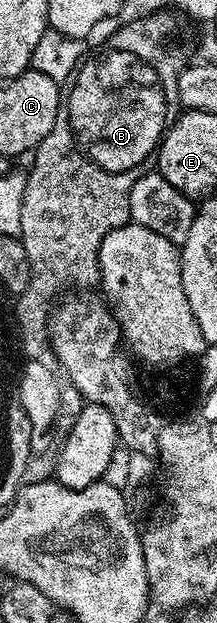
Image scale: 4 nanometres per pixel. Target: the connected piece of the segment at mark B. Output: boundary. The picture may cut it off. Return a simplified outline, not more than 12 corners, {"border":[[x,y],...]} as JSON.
{"border":[[133,51],[86,58],[65,117],[85,158],[127,172],[156,152],[168,98]]}

